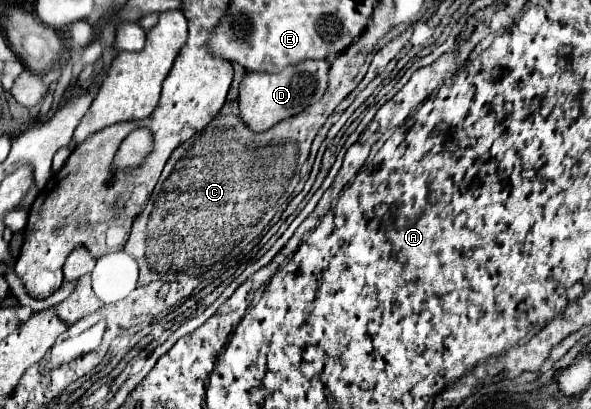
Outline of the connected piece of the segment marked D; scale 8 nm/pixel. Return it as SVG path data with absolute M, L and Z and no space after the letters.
M302 61L298 65L284 67L280 73L246 73L240 81L240 117L252 131L266 131L276 123L302 113L312 103L320 101L328 87L328 61Z

